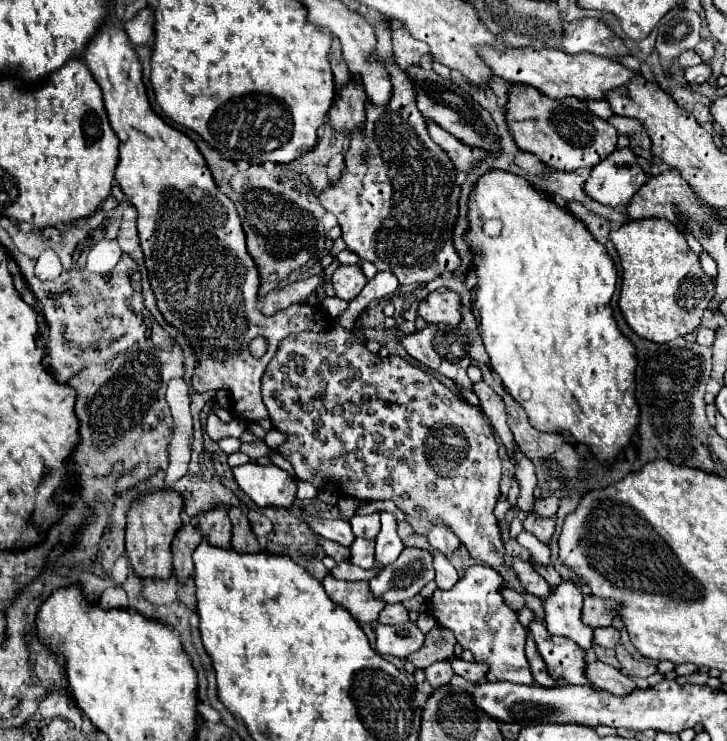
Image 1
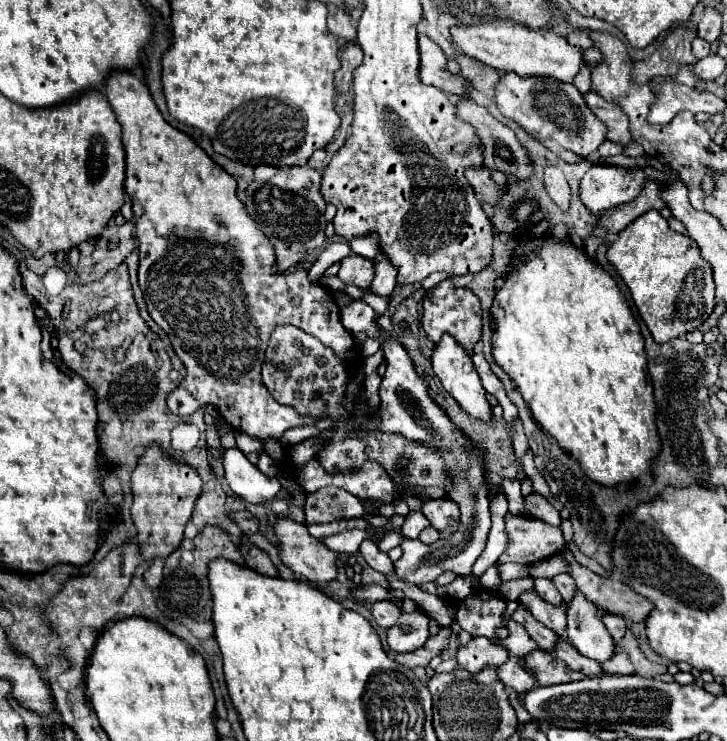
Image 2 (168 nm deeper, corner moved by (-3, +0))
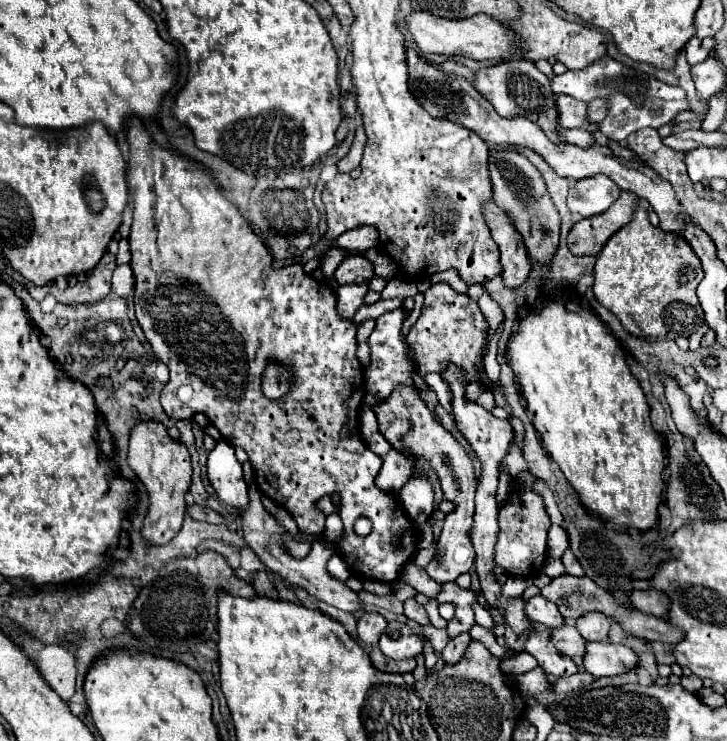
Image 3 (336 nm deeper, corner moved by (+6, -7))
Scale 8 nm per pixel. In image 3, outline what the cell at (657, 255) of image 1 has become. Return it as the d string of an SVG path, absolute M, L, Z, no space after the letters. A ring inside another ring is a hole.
M635 207L631 221L623 225L605 243L603 251L595 261L593 293L603 307L607 307L611 313L619 317L619 321L631 335L653 337L653 339L677 339L677 337L689 337L705 323L705 313L695 293L701 279L703 279L703 267L691 245L683 237L651 225L647 211L643 207Z

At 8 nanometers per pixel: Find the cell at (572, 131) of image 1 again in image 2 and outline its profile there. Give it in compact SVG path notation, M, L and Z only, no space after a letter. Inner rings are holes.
M508 74L496 86L496 104L502 116L516 122L534 138L554 138L564 150L590 158L606 140L606 124L596 120L594 112L584 102L574 84L560 84L558 80L532 80Z

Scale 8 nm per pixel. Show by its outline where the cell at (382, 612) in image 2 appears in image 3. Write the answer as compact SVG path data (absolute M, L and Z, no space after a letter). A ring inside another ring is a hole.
M363 611L357 619L357 635L359 641L365 645L377 645L381 633L385 631L387 621L383 615L379 613L371 613L371 611Z

